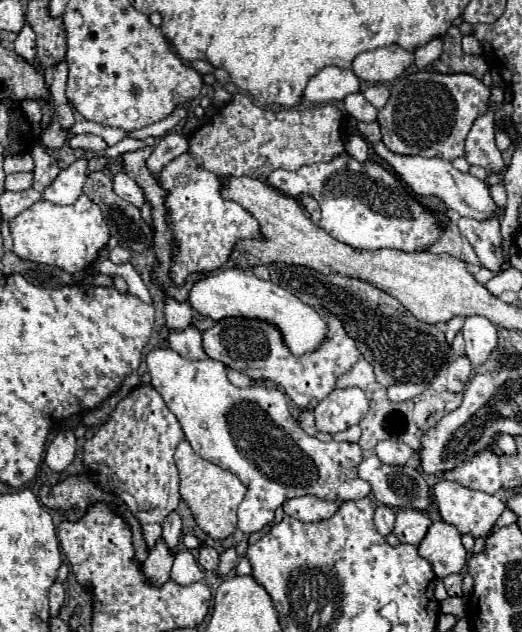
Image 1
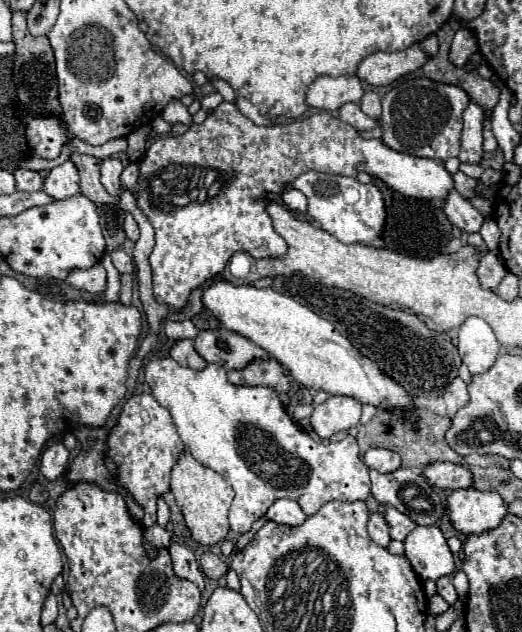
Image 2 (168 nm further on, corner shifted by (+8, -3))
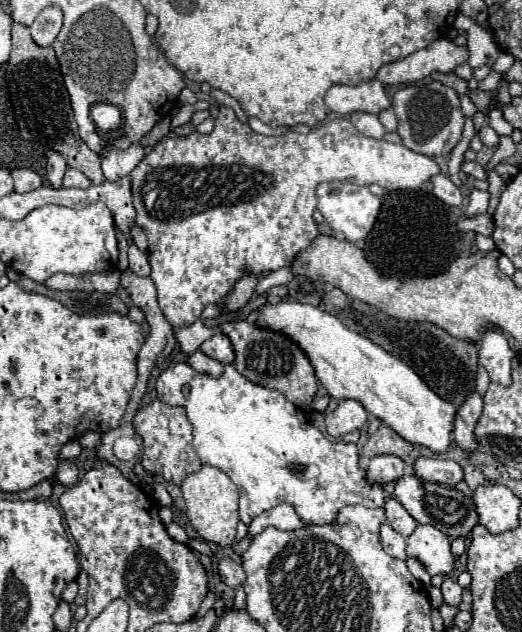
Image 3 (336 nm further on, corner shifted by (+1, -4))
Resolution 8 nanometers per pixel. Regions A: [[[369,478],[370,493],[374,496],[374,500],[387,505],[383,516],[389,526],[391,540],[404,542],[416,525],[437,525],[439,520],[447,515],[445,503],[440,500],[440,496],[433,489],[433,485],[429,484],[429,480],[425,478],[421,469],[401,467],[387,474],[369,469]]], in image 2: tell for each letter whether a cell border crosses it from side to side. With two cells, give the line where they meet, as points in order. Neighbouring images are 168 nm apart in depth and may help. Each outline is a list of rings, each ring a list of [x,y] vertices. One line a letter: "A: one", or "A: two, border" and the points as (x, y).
A: two, border (387, 506), (395, 507), (417, 524)

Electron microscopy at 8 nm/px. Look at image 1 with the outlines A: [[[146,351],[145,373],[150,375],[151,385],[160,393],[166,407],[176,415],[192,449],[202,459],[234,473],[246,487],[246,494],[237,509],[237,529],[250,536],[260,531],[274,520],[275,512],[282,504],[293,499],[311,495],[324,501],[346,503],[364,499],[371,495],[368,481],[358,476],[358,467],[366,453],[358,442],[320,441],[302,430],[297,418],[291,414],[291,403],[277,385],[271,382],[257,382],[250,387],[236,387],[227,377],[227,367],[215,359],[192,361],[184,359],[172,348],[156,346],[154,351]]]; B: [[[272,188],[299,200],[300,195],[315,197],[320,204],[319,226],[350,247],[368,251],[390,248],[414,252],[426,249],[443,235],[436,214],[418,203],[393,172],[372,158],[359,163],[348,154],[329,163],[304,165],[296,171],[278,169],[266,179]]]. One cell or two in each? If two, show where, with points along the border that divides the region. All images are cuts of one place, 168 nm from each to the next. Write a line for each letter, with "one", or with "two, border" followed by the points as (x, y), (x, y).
A: one
B: one

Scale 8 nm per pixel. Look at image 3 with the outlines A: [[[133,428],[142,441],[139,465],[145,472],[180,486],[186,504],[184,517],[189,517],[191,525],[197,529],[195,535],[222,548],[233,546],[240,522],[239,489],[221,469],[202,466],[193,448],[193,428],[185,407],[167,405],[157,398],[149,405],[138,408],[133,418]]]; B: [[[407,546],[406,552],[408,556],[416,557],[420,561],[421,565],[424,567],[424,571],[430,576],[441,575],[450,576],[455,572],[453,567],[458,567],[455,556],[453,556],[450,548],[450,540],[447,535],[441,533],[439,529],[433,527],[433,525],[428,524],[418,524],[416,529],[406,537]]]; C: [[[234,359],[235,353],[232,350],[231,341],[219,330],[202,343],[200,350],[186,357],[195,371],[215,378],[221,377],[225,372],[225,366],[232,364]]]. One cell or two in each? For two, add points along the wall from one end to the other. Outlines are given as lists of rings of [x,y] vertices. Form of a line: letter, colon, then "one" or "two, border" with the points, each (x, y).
A: two, border (202, 466), (192, 472), (179, 485)
B: one
C: two, border (199, 350), (218, 360), (224, 366)

